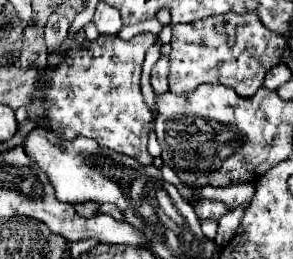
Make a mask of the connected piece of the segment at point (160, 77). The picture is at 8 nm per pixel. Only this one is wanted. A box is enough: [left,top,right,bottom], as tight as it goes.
[150,58,170,94]

